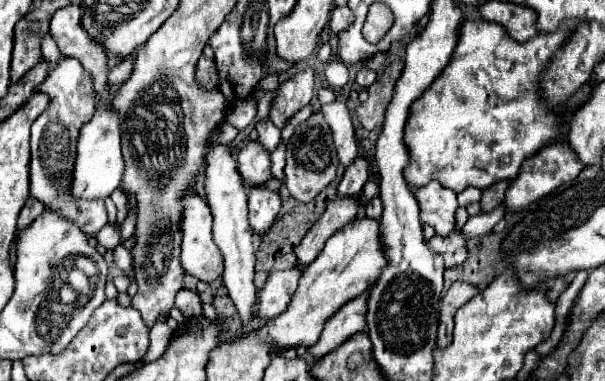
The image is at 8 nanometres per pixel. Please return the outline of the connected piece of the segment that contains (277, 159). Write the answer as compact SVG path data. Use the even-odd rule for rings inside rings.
M280 143L276 153L270 157L270 173L272 173L274 179L278 179L278 181L284 179L284 173L282 173L284 165L286 165L286 161L284 161L284 145Z

